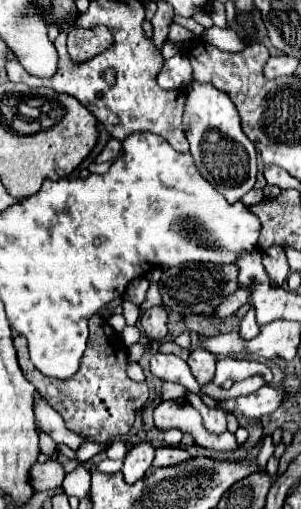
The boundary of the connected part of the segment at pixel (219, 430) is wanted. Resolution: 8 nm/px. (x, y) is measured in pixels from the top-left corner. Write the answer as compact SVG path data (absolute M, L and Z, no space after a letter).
M187 392L185 398L201 414L203 426L205 426L207 432L211 432L211 434L223 434L223 432L227 432L227 422L225 422L225 414L223 412L217 412L215 408L209 408L207 404L203 404L197 394Z

